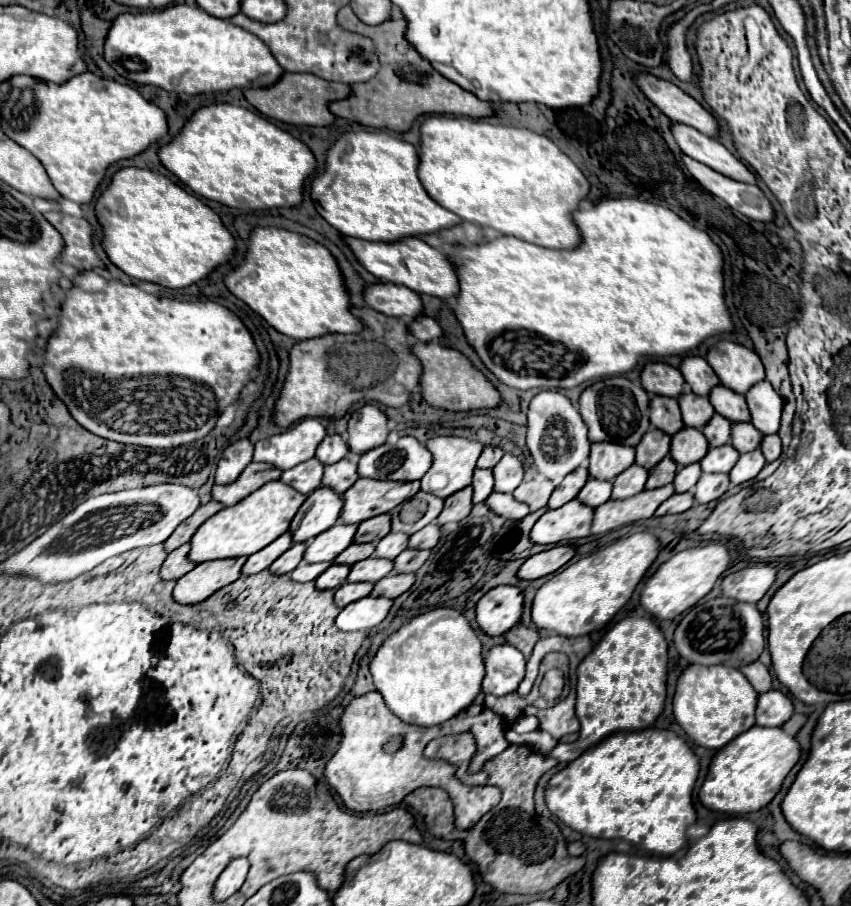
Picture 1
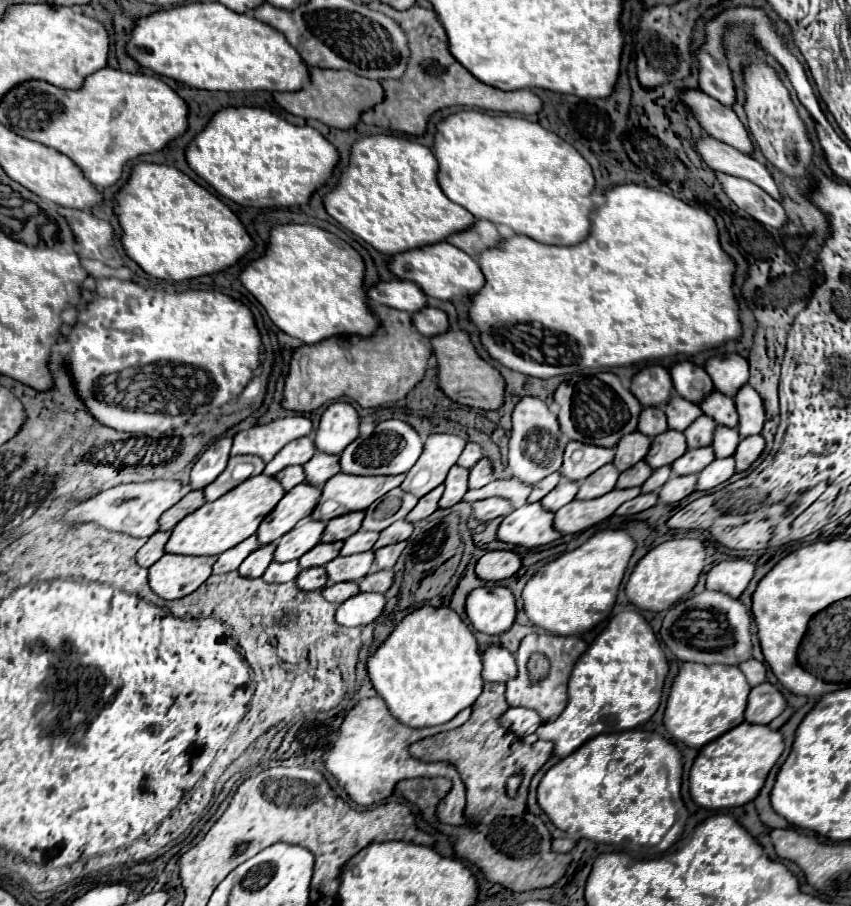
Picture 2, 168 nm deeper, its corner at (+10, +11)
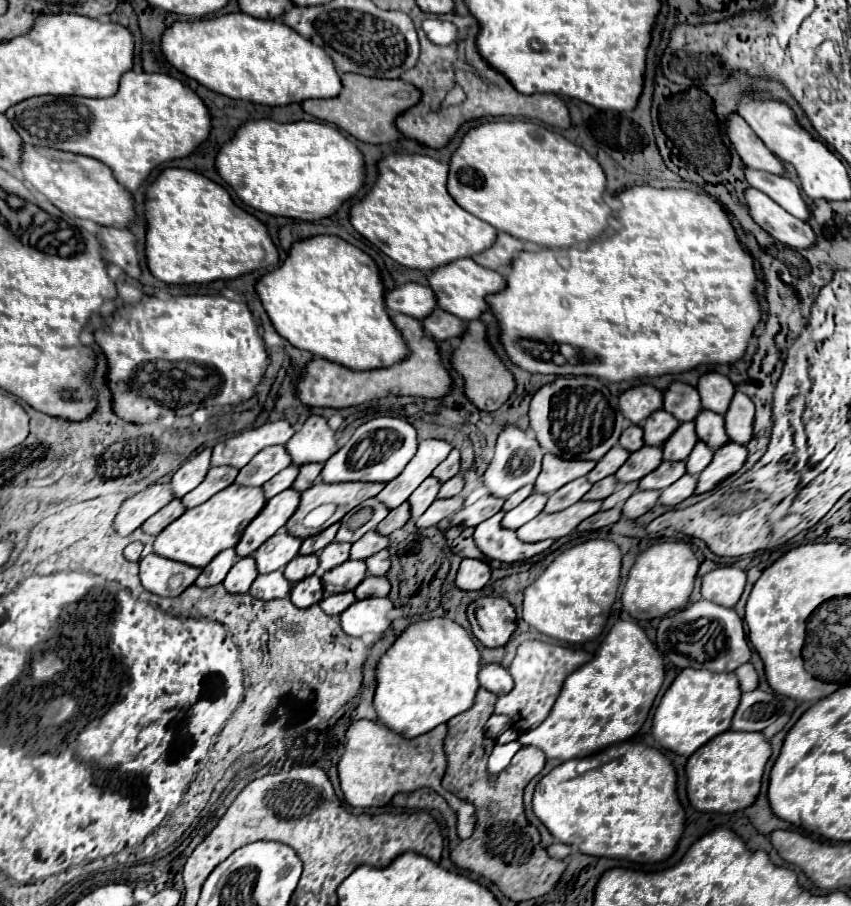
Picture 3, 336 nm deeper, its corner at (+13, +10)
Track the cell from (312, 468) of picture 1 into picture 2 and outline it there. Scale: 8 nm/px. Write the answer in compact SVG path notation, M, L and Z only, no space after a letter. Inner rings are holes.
M288 466L288 468L284 468L282 472L276 474L276 480L278 480L286 490L292 490L294 486L302 484L304 478L306 478L306 474L304 474L304 468L302 468L302 466Z

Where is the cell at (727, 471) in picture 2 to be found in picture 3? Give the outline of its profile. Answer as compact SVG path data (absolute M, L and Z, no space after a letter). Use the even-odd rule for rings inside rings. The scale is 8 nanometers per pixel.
M683 475L681 479L677 479L675 483L671 483L669 487L665 487L659 493L659 503L665 505L665 507L673 507L673 505L685 501L687 497L691 497L693 495L693 487L695 487L695 477Z

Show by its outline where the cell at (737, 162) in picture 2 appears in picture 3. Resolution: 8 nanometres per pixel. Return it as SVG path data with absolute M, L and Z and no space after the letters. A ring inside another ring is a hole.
M747 169L745 175L747 175L747 181L749 181L751 187L769 195L787 213L791 213L793 217L797 217L801 221L811 219L811 211L809 211L807 203L803 201L803 195L801 195L799 187L791 179L777 177L777 175L767 175L765 171L755 171L755 169Z

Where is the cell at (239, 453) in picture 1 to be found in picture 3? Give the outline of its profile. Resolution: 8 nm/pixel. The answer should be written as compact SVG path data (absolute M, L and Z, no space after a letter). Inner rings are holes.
M203 449L201 453L197 453L193 459L189 459L187 463L183 463L173 479L171 479L171 491L175 497L181 497L185 493L189 493L191 489L195 489L199 485L199 481L203 479L203 475L207 475L209 469L209 459L211 459L211 449Z

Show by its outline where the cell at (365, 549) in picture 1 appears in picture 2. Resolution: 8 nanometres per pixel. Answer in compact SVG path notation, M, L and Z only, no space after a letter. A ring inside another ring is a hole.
M320 542L318 546L314 546L312 550L308 550L302 558L300 558L300 566L302 568L314 568L314 566L326 566L330 560L334 560L340 550L342 550L344 542Z

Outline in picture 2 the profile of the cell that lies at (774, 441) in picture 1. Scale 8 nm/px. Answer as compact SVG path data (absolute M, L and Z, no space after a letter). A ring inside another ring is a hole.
M758 434L758 436L746 436L740 444L738 444L738 450L734 454L736 458L736 470L742 472L746 468L750 468L754 464L754 460L762 454L764 450L764 438Z

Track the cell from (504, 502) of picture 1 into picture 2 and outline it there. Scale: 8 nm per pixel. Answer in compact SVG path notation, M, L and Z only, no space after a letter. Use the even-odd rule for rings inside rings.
M484 498L484 500L476 500L472 504L474 508L474 516L482 522L486 520L492 520L492 518L498 518L498 516L508 516L512 512L512 506L506 498Z

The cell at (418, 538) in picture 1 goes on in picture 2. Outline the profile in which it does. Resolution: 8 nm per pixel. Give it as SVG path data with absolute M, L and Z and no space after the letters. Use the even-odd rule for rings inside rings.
M408 520L394 522L392 526L388 526L386 530L382 530L382 532L380 532L380 538L378 538L378 542L376 542L374 550L376 550L376 548L380 548L380 546L386 546L386 544L392 544L392 542L408 540L412 532L414 532L414 524L412 524L412 522L408 522Z

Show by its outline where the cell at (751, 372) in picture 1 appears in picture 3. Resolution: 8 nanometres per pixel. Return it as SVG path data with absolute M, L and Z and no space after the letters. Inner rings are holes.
M711 371L711 373L705 373L699 379L697 391L699 391L699 397L701 397L701 407L703 409L723 415L727 411L729 403L731 403L735 387L729 381L729 377Z

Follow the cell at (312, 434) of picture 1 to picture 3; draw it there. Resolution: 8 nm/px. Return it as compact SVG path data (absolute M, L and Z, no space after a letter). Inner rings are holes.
M275 421L265 423L257 429L243 431L235 437L229 437L225 441L219 441L213 447L211 453L211 467L231 465L231 467L243 467L253 455L257 455L261 449L271 445L283 445L295 431L287 421Z

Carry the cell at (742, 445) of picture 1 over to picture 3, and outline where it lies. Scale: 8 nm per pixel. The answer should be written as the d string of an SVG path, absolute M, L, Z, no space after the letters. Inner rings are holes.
M697 443L689 453L689 457L685 459L685 475L693 475L693 477L699 475L699 471L703 471L707 463L711 463L711 455L713 451L705 443Z

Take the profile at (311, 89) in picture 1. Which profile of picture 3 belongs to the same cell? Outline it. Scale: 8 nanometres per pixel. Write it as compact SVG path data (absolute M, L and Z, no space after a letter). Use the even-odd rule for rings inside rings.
M351 73L341 75L341 79L343 79L343 91L339 97L305 101L303 109L321 121L341 127L343 131L347 131L349 135L353 135L355 139L365 141L365 143L381 145L381 143L405 139L403 133L395 127L395 119L421 101L421 97L419 97L421 91L415 89L415 85L405 83L401 79L391 79L391 81L389 79L371 79L371 77L351 75Z

